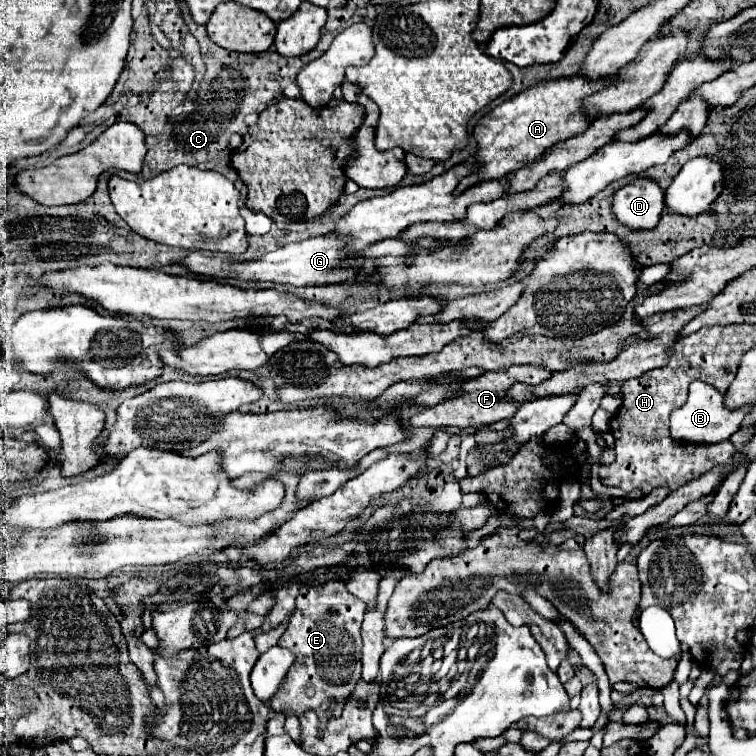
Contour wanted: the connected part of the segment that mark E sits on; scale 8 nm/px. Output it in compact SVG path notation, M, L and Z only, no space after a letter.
M339 580L325 582L319 586L311 586L311 584L301 586L301 594L297 596L297 610L291 616L287 630L279 638L279 646L289 648L295 654L295 662L291 664L285 682L281 684L277 694L271 698L271 708L275 712L281 712L285 716L301 716L307 708L315 710L319 716L319 736L323 736L323 730L325 730L331 716L341 716L343 706L347 704L347 700L355 692L357 682L361 680L361 668L363 668L361 666L361 650L363 650L361 622L363 622L363 614L365 614L365 604L361 604L361 600L357 600L345 588L345 584Z

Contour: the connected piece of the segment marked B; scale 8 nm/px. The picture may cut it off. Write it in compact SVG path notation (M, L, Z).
M695 380L689 386L687 402L681 408L677 408L677 412L671 414L671 436L675 440L697 442L697 444L715 444L715 442L729 440L729 436L741 428L741 422L743 422L745 414L749 412L749 408L753 408L753 402L749 402L741 408L735 408L735 410L727 408L725 396L717 388L713 388L711 384L705 384L701 380Z

